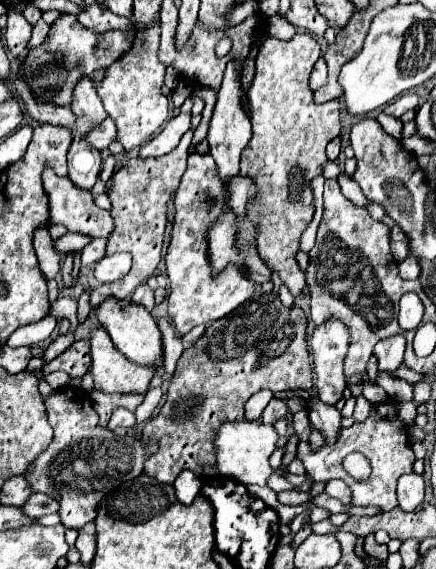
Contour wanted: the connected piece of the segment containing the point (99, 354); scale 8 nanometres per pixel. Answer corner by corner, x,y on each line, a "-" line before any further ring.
103,327
91,331
91,375
95,377
95,389
103,393
143,393
155,375
153,367
141,367
131,363
115,349
109,333

